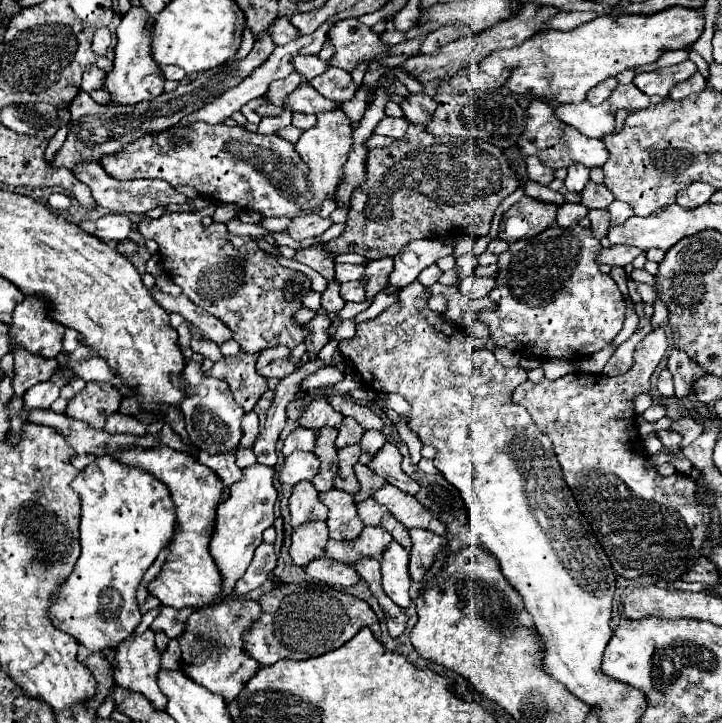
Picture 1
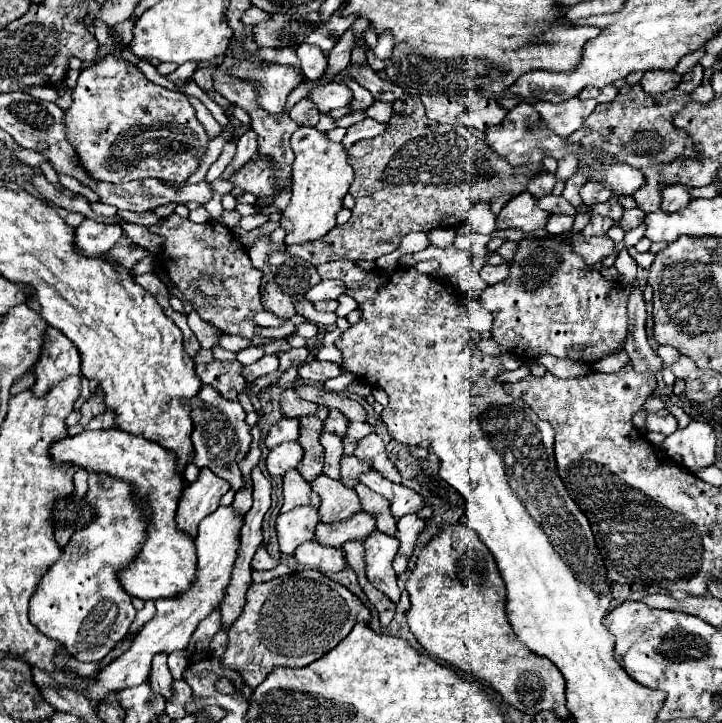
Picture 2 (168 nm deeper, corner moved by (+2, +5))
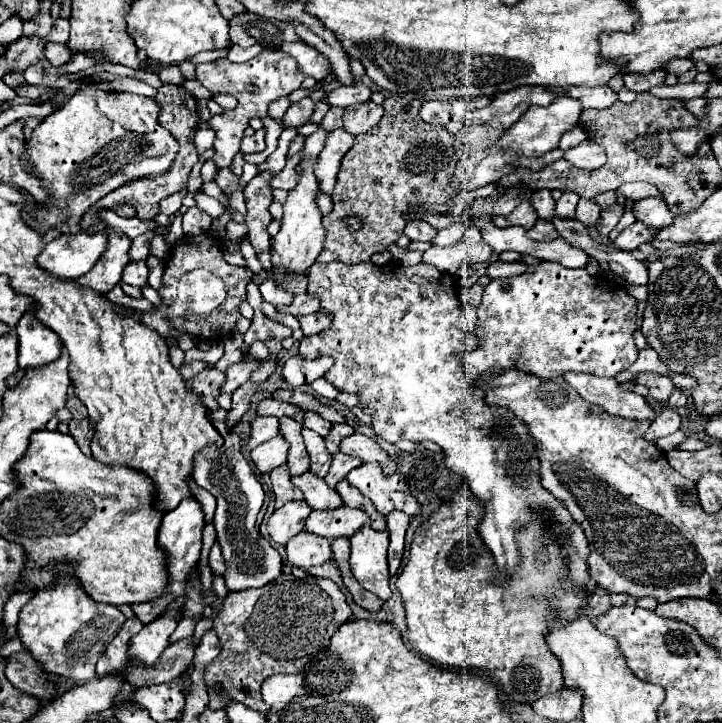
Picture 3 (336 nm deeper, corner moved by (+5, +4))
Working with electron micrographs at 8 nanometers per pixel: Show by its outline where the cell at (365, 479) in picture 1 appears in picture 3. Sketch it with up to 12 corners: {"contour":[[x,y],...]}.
{"contour":[[342,454],[332,456],[332,466],[324,476],[334,488],[352,468],[360,466],[360,458]]}

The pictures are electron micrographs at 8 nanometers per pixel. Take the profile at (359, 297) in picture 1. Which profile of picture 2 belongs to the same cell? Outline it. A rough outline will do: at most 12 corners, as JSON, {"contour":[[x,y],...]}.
{"contour":[[321,281],[307,291],[309,301],[337,299],[343,281]]}

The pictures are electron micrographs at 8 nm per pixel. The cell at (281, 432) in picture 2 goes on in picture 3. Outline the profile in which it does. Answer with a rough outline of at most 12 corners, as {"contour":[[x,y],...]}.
{"contour":[[278,418],[250,420],[246,448],[278,436]]}

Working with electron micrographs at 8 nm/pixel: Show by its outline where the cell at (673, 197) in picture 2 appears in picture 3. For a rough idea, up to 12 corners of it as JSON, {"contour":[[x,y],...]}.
{"contour":[[662,198],[628,202],[636,222],[666,228],[672,214]]}

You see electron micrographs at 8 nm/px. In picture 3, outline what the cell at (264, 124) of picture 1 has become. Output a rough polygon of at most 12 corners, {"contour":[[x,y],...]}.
{"contour":[[232,46],[228,52],[230,62],[246,62],[260,54],[260,46]]}

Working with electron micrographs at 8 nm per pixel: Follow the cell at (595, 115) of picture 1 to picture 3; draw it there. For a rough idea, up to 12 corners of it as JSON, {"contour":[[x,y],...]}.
{"contour":[[556,96],[530,106],[498,138],[518,156],[558,148],[578,124],[580,102]]}

